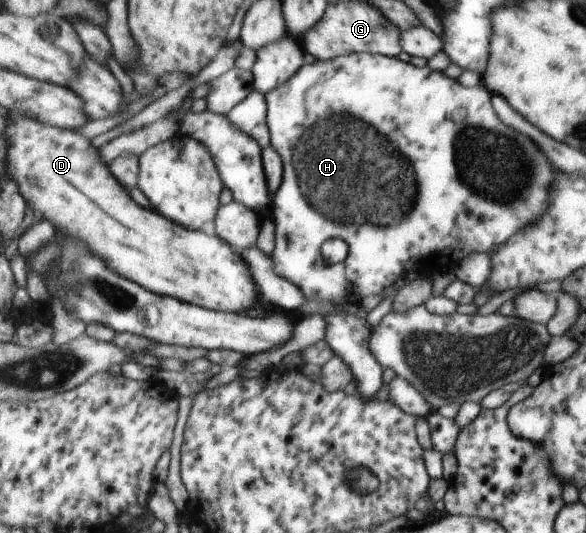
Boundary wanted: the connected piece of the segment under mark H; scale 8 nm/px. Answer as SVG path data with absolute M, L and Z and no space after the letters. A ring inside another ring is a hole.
M367 53L348 54L328 61L315 60L311 65L304 65L288 83L278 89L273 89L265 97L268 109L267 123L269 123L271 133L271 146L284 160L283 184L274 196L271 207L276 226L274 257L277 271L275 273L279 273L287 281L295 283L303 291L303 295L309 297L309 300L335 299L335 301L339 301L339 299L343 299L350 306L358 304L365 297L381 294L384 289L391 287L399 277L405 277L411 271L430 277L433 271L445 272L453 269L461 259L467 258L469 254L491 255L495 251L499 251L501 247L507 246L517 235L521 235L521 231L535 227L541 221L541 215L545 215L549 211L549 203L553 203L552 191L557 183L557 170L554 168L552 160L547 155L543 155L541 149L537 149L537 145L529 137L517 133L515 129L507 127L507 124L499 119L496 109L493 109L493 105L491 105L491 95L493 94L483 84L477 85L477 87L465 87L442 71L431 71L427 66L414 67L411 63L397 59L396 56L387 57L387 55ZM336 238L343 239L349 245L349 255L343 263L326 263L321 255L321 247L323 247L323 243Z

